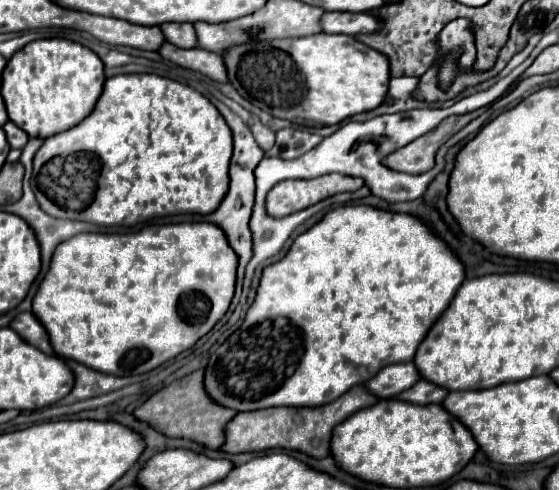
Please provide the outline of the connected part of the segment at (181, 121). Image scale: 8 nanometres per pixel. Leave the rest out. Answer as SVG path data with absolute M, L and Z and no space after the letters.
M122 74L122 76L112 76L104 82L104 92L98 98L90 116L86 116L74 128L44 140L44 144L38 148L38 152L34 156L34 170L32 170L30 186L34 190L34 196L40 204L40 208L54 218L82 220L82 222L92 222L98 226L136 226L140 222L146 222L146 220L158 218L158 216L210 214L212 210L216 210L218 202L228 192L230 156L232 156L232 132L228 130L228 124L224 122L222 114L216 110L216 106L208 98L204 98L200 92L196 92L194 88L190 88L186 84L180 84L170 78L162 78L158 74Z

